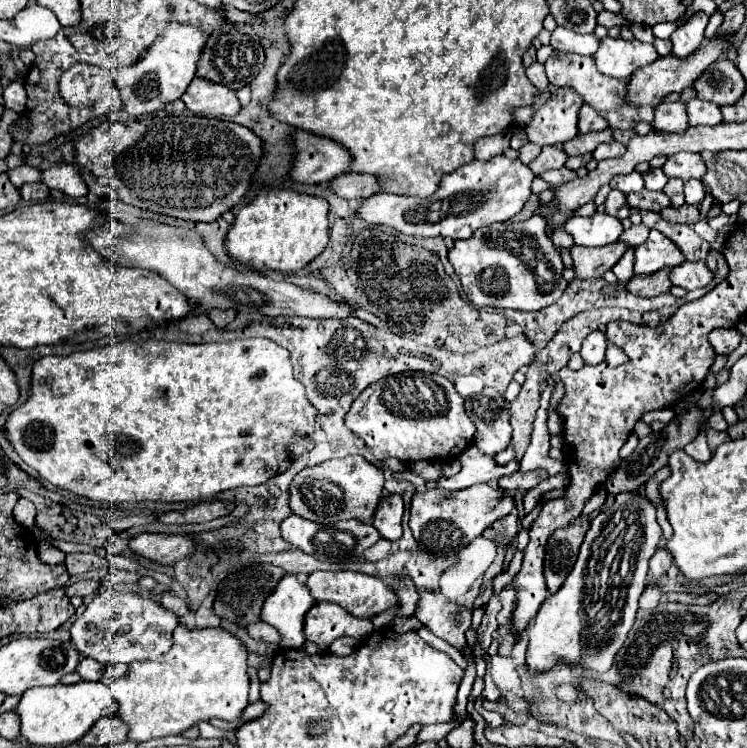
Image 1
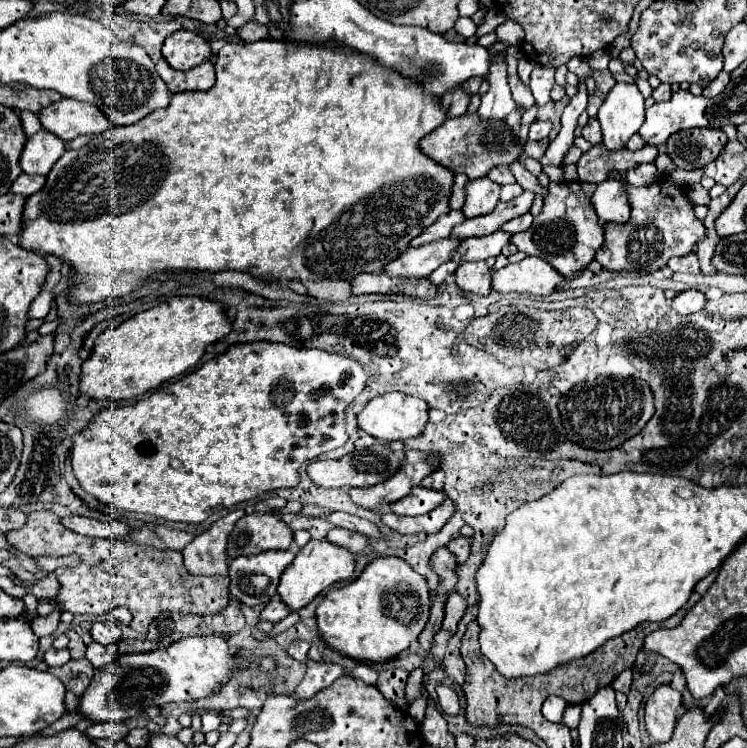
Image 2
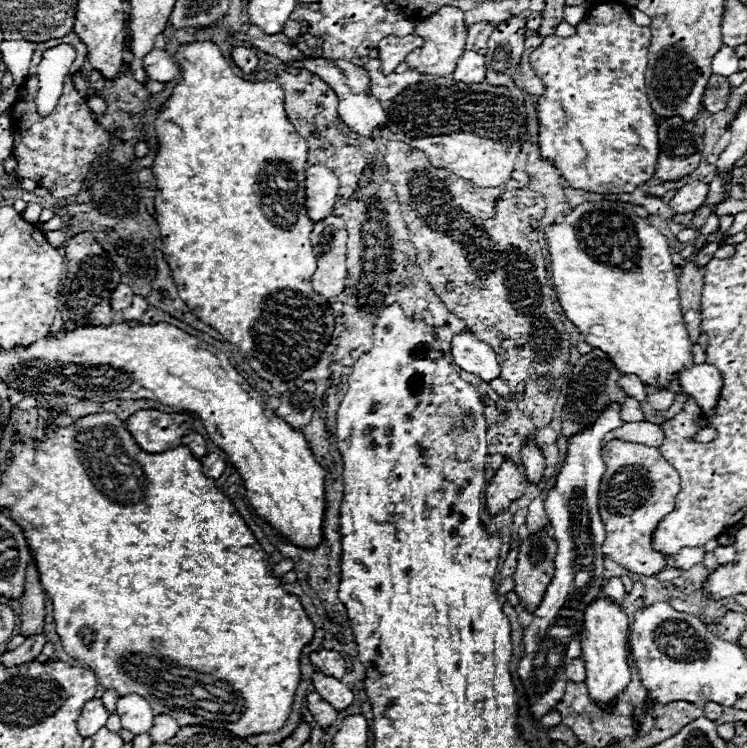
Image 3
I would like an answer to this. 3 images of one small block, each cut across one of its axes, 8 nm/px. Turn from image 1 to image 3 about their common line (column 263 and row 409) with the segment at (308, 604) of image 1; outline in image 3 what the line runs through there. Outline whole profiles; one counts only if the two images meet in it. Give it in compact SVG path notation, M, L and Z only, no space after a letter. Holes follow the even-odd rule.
M612 404L606 408L596 424L586 428L584 432L572 436L568 440L568 456L562 464L562 470L556 478L556 486L548 492L544 506L550 520L552 536L558 544L556 552L556 572L546 588L544 600L534 612L534 620L528 628L524 628L524 658L518 664L518 676L522 680L524 692L530 702L530 710L536 720L548 714L566 692L566 664L574 658L582 656L580 632L584 626L584 610L592 604L604 586L604 554L602 542L606 538L606 530L598 512L598 486L606 464L600 456L602 438L606 432L620 428L624 422L620 420L620 406ZM576 574L588 574L584 586L576 586Z

